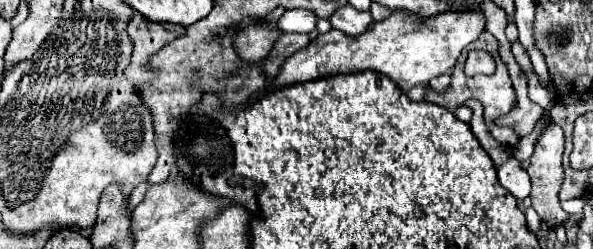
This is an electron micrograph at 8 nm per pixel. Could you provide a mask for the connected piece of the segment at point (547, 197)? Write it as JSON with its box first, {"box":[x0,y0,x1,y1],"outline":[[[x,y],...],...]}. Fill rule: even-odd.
{"box":[528,123,568,229],"outline":[[[550,123],[546,127],[546,131],[542,133],[542,137],[536,143],[536,149],[532,153],[530,165],[528,165],[528,175],[532,179],[532,207],[536,209],[536,213],[542,217],[542,221],[548,223],[550,229],[554,229],[556,223],[566,223],[568,213],[560,207],[560,199],[558,199],[558,191],[560,191],[560,183],[564,181],[564,169],[562,169],[562,153],[564,153],[564,133],[556,123]]]}

